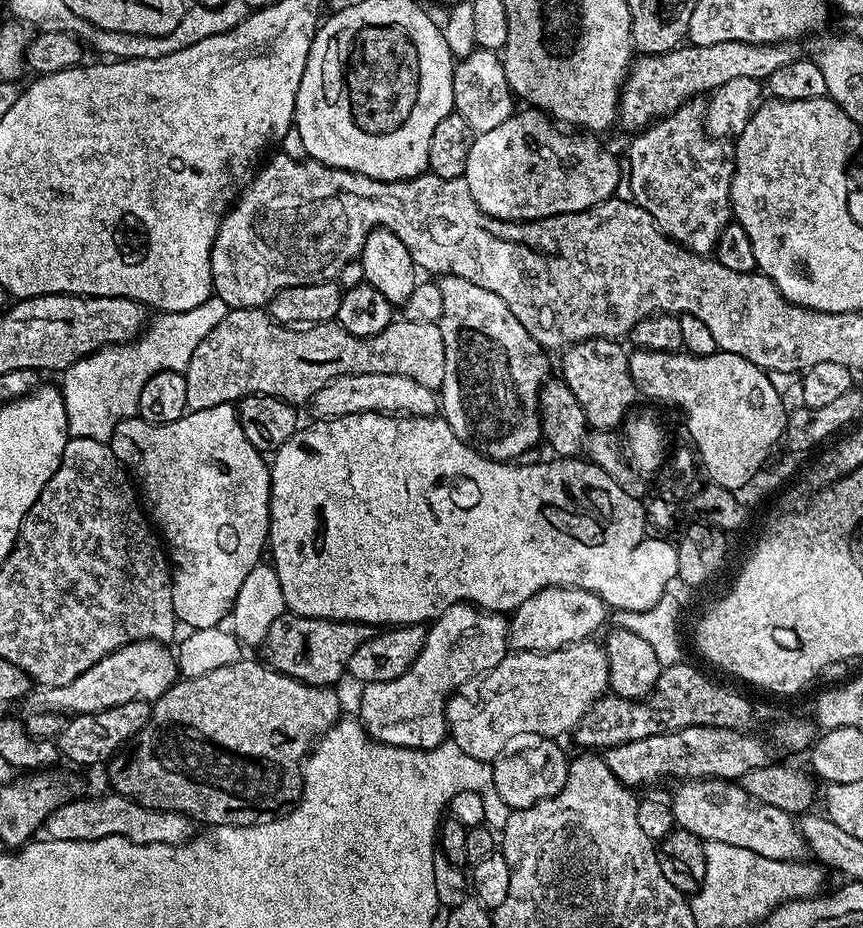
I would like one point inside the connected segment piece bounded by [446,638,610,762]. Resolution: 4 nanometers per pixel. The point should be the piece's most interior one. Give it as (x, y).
(539, 694)

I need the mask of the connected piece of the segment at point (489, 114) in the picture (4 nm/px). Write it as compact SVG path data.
M477 47L466 57L457 59L452 69L452 89L454 90L454 102L452 107L477 134L486 130L494 130L502 126L506 118L510 118L517 111L518 104L512 95L512 88L508 85L508 69L505 61L497 56L497 53Z

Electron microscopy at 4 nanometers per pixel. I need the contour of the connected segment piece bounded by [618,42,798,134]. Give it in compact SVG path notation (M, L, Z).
M718 42L714 46L681 46L673 52L663 52L660 56L641 55L633 59L632 67L628 69L628 79L620 90L619 127L624 127L628 134L642 132L660 117L669 116L689 100L715 92L733 78L767 81L768 76L774 74L774 70L779 70L780 67L786 66L786 62L794 62L798 58L796 47L792 42Z

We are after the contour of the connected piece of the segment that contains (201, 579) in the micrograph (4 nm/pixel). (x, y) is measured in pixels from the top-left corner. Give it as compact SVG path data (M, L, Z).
M232 404L210 406L206 410L188 412L182 418L178 418L178 422L170 422L169 424L151 424L141 420L139 415L129 416L128 419L118 422L118 426L114 426L114 434L110 445L114 454L120 459L121 464L130 466L134 476L134 471L136 471L137 477L135 476L135 479L138 481L138 488L142 493L147 515L150 517L151 523L158 529L159 535L166 545L166 552L170 557L172 597L174 598L177 621L183 627L185 624L185 629L188 630L219 625L222 621L220 619L223 616L225 619L231 613L233 600L238 594L238 590L242 590L242 582L246 582L246 574L250 574L250 570L255 564L261 563L263 556L260 555L263 552L265 555L266 545L268 544L268 503L272 493L269 465L262 453L254 446L250 446L250 438L246 438L246 434L242 434L242 426L240 425L240 419L236 417L235 407Z

